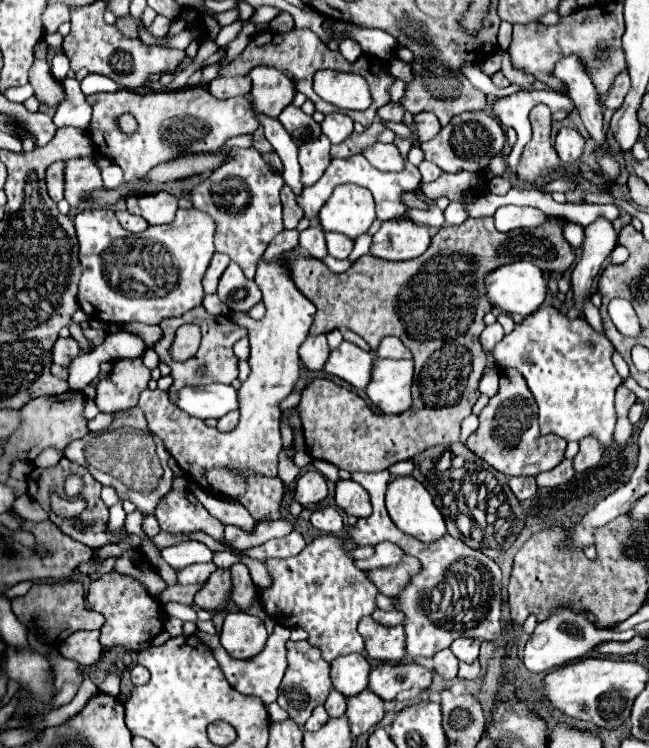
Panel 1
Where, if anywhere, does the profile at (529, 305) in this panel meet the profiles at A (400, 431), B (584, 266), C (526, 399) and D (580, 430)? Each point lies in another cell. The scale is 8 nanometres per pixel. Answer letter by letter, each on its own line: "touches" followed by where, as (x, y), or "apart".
A: touches (503, 265)
B: apart
C: apart
D: touches (532, 313)

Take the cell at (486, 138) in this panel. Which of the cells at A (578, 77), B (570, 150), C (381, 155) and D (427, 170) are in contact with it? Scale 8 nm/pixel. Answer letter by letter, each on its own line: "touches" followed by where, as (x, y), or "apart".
A: apart
B: apart
C: apart
D: touches (435, 164)

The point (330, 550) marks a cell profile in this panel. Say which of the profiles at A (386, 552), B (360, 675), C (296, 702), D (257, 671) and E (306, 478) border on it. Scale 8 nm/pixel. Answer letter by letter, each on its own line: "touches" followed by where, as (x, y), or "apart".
A: touches (358, 567)
B: touches (346, 654)
C: touches (319, 650)
D: touches (283, 624)
E: apart

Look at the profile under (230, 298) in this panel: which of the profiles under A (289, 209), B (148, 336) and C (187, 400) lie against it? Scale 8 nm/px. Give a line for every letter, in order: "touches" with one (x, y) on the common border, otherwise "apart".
A: apart
B: apart
C: apart

